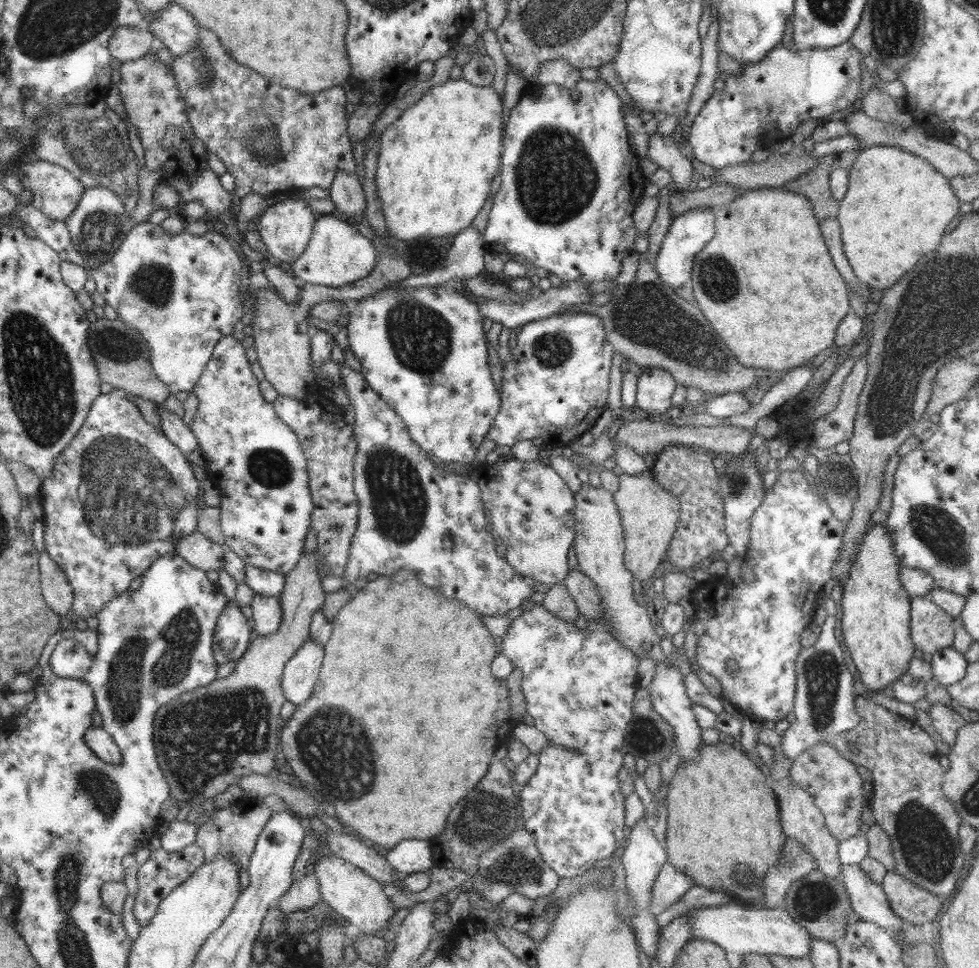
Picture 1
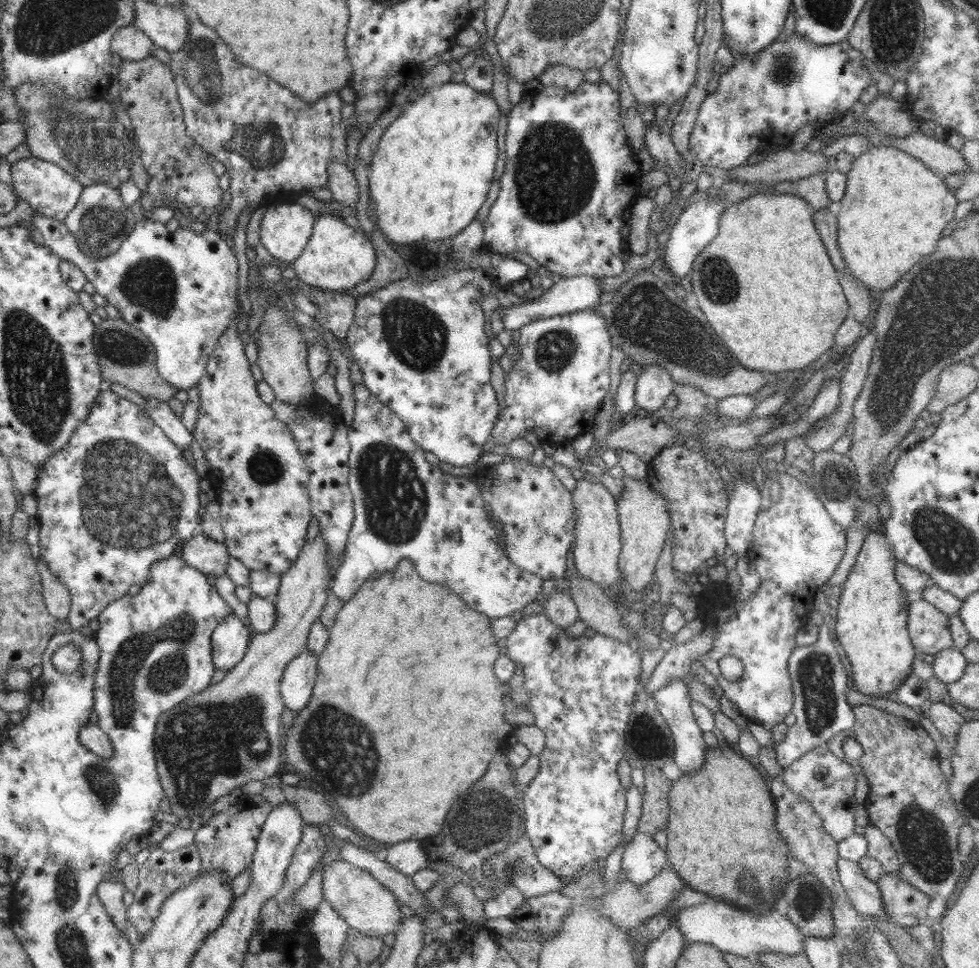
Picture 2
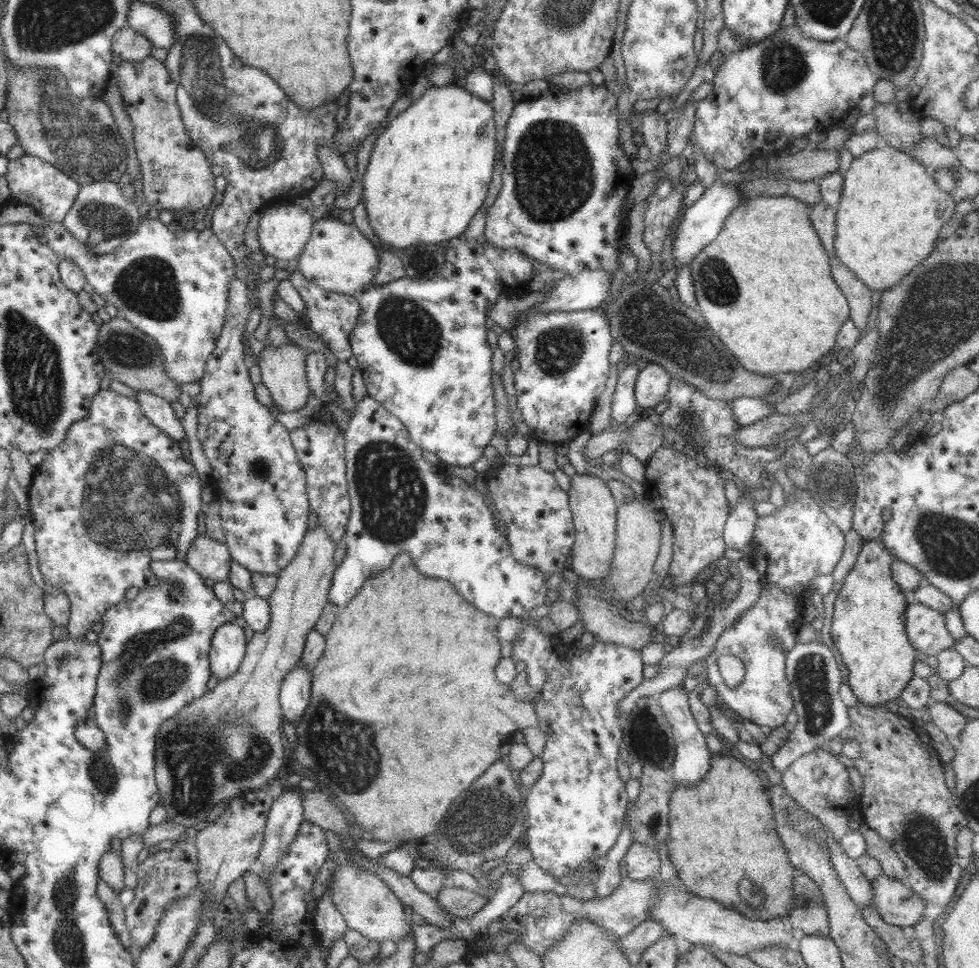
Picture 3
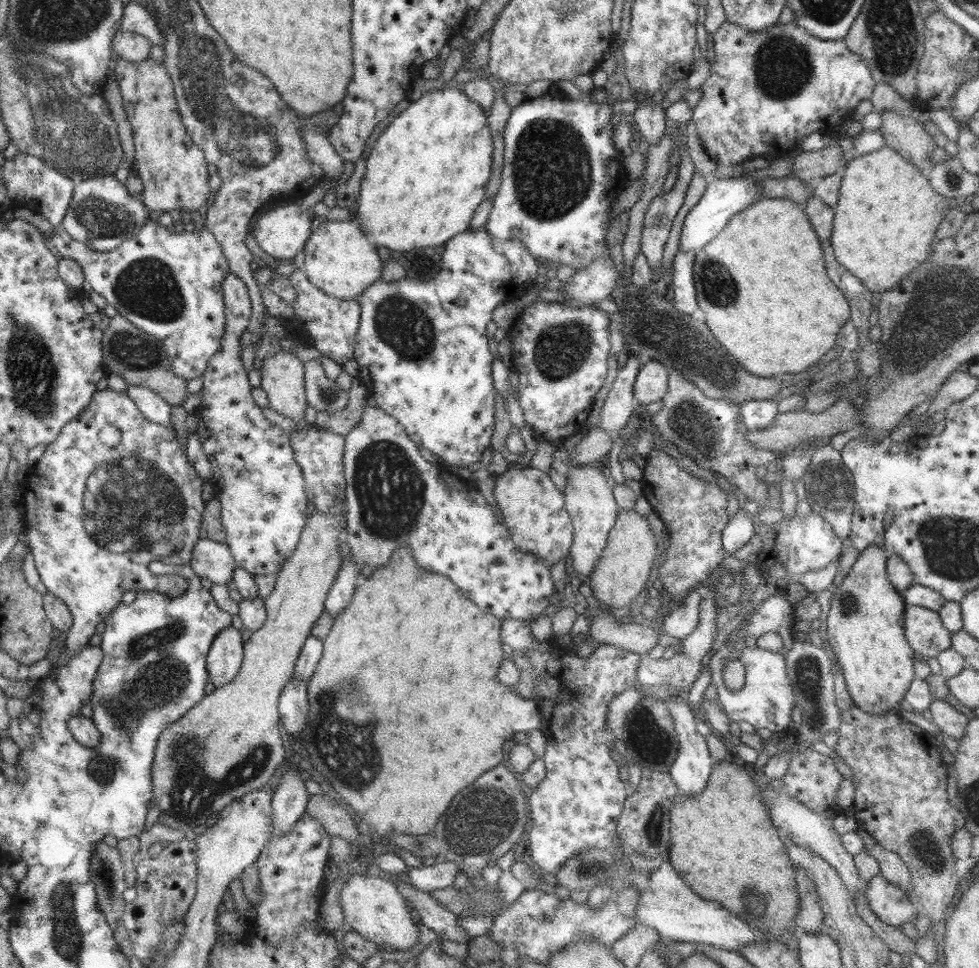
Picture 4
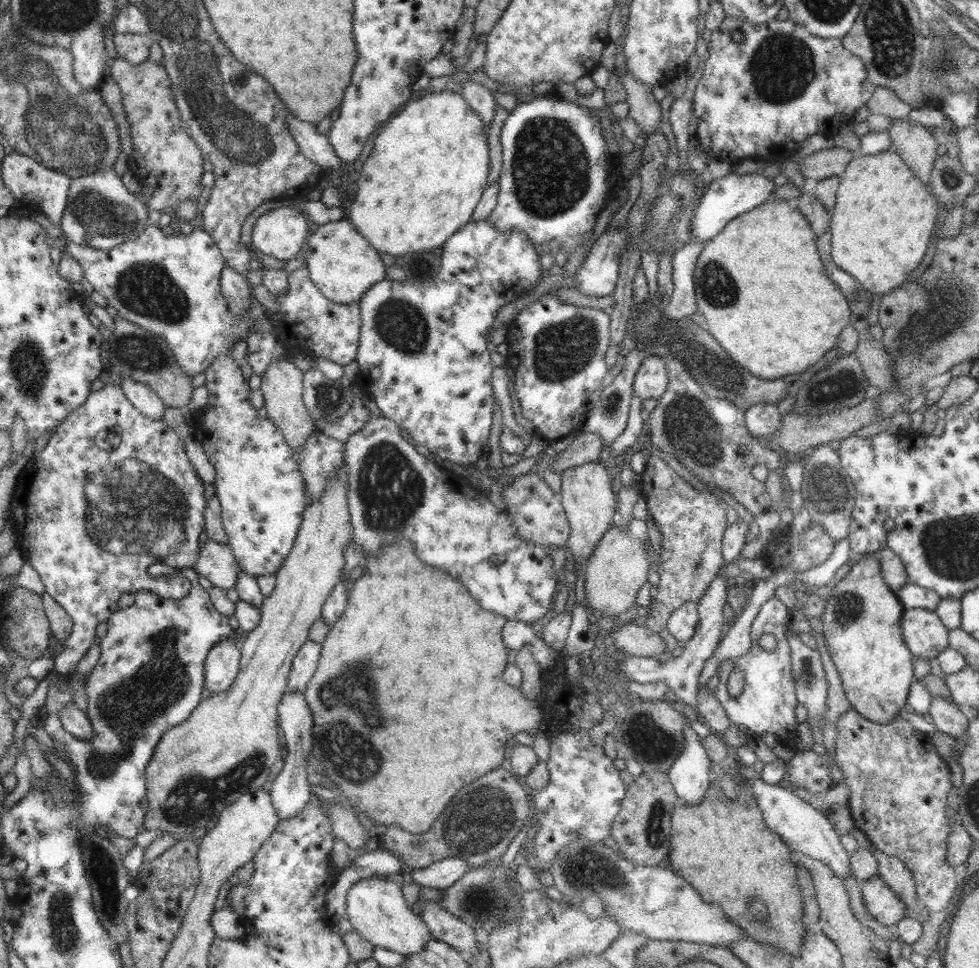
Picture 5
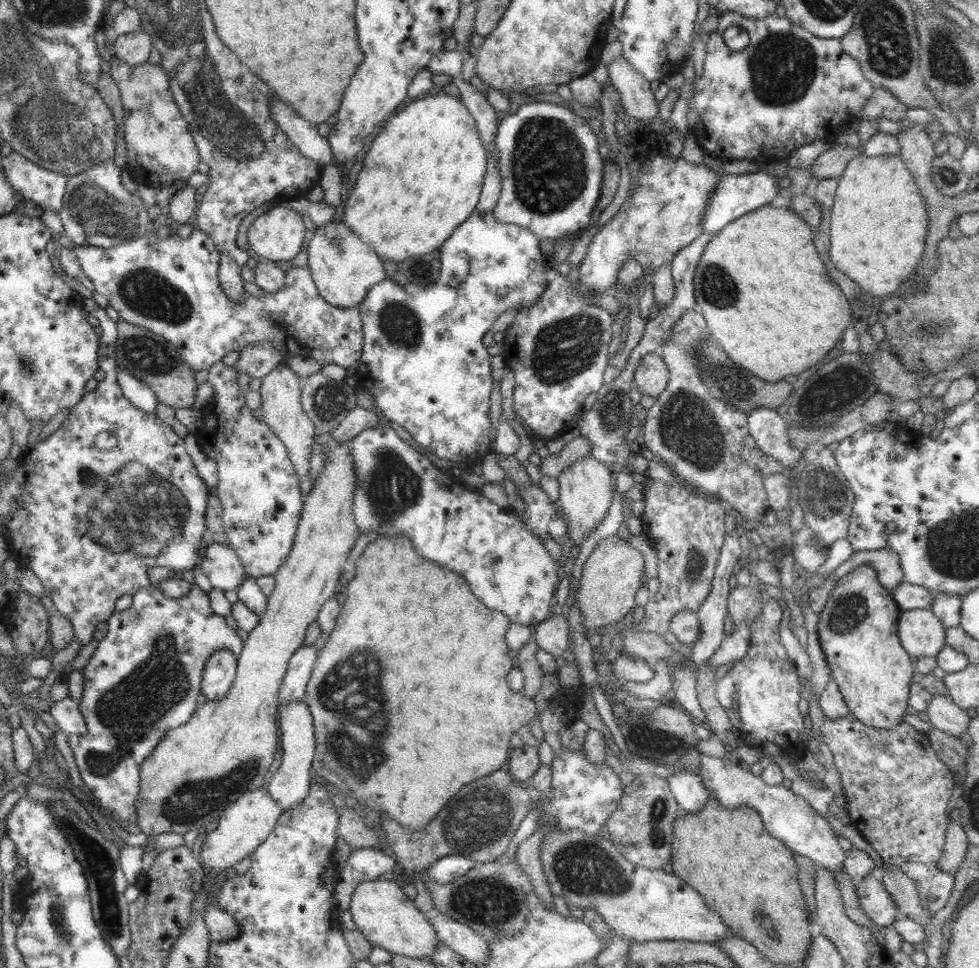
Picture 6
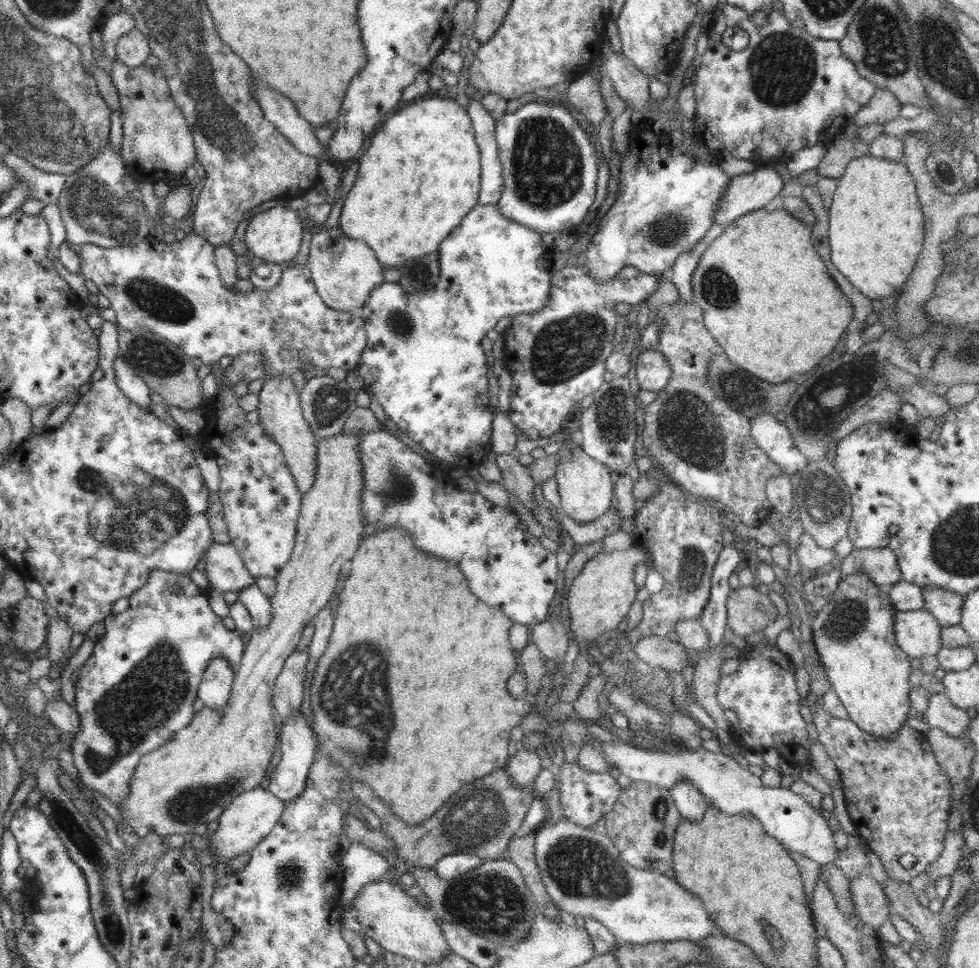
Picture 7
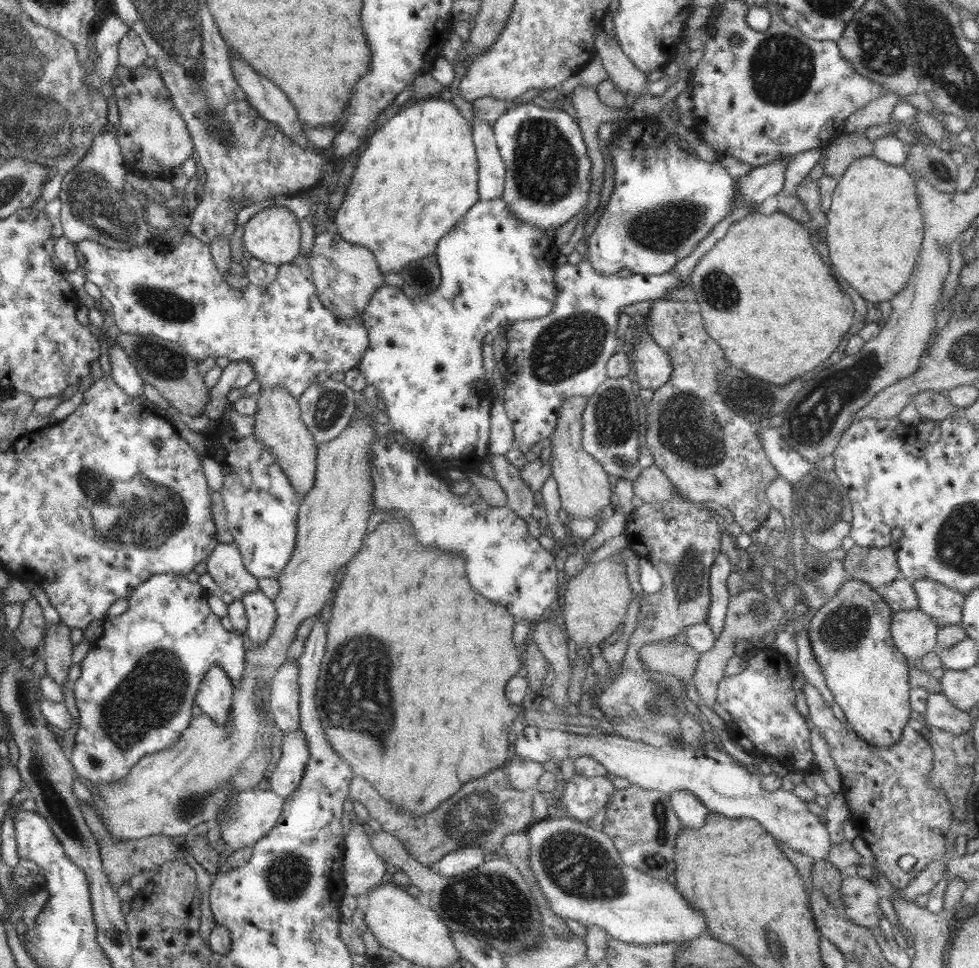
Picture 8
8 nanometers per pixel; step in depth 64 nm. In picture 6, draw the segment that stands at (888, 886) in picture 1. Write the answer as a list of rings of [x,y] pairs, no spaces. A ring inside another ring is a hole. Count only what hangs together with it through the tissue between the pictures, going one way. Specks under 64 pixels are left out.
[[[868,874],[855,887],[860,908],[866,916],[881,928],[891,926],[900,912],[880,878]]]

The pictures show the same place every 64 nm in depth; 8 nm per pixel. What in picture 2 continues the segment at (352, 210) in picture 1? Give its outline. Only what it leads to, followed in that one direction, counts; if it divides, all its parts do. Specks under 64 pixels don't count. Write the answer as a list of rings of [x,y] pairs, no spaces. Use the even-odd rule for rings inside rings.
[[[330,162],[328,170],[327,188],[333,194],[333,201],[337,200],[340,204],[354,208],[359,200],[359,190],[353,172],[338,162]]]

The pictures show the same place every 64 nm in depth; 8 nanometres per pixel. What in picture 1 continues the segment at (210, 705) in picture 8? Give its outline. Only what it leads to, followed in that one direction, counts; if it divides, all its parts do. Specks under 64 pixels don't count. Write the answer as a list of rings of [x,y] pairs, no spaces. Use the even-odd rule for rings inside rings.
[[[228,600],[224,613],[220,615],[213,634],[214,659],[218,666],[224,662],[240,659],[250,643],[250,624],[240,612],[234,600]]]

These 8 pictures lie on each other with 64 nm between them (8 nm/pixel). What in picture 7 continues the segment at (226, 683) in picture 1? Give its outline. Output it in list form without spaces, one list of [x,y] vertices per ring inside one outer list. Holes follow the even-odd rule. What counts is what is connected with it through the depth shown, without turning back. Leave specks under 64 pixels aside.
[[[342,433],[318,438],[317,467],[312,488],[302,497],[300,514],[297,520],[295,545],[288,559],[275,577],[276,593],[270,598],[272,617],[266,629],[253,629],[248,635],[238,672],[228,702],[218,711],[206,706],[196,713],[185,728],[178,730],[170,740],[158,750],[141,756],[134,769],[129,784],[128,799],[119,806],[122,822],[132,830],[131,835],[142,838],[150,833],[160,836],[172,834],[186,835],[199,824],[207,825],[219,816],[239,794],[260,787],[266,770],[272,762],[274,745],[279,742],[276,730],[279,726],[276,710],[272,704],[275,680],[282,672],[286,660],[296,651],[306,624],[313,621],[318,612],[328,606],[336,590],[340,568],[356,554],[365,527],[361,513],[363,491],[363,466],[359,457],[359,444],[362,434],[343,435]]]

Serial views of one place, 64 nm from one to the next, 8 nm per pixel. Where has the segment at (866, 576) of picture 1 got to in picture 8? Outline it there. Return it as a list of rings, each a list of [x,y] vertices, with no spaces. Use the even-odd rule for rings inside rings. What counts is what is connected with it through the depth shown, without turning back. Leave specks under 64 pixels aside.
[[[848,578],[846,583],[842,585],[840,591],[836,593],[833,600],[826,602],[822,608],[818,609],[816,616],[812,618],[810,622],[809,629],[807,630],[808,638],[810,639],[810,645],[812,646],[812,653],[816,657],[818,665],[820,665],[820,670],[824,675],[824,680],[826,681],[826,686],[830,689],[834,696],[835,703],[844,711],[844,717],[846,717],[846,722],[848,725],[854,729],[854,732],[858,733],[858,737],[862,737],[862,740],[865,740],[868,744],[873,744],[873,746],[879,746],[884,748],[885,746],[892,746],[896,744],[900,737],[902,737],[902,730],[907,726],[908,721],[910,720],[910,712],[912,712],[910,703],[909,703],[909,670],[912,662],[908,658],[902,655],[902,652],[899,652],[894,646],[892,637],[890,635],[890,626],[892,622],[892,609],[888,607],[886,601],[884,601],[883,593],[878,593],[868,585],[868,583]]]

